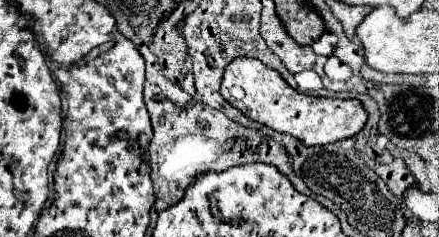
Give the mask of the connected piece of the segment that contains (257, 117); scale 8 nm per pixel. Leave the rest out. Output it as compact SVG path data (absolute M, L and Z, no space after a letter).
M236 58L232 60L220 84L220 94L228 104L238 108L250 120L260 122L276 132L292 134L306 146L322 146L338 140L356 136L366 124L366 110L360 100L338 100L338 98L316 98L296 92L286 80L272 68L264 66L254 58Z

